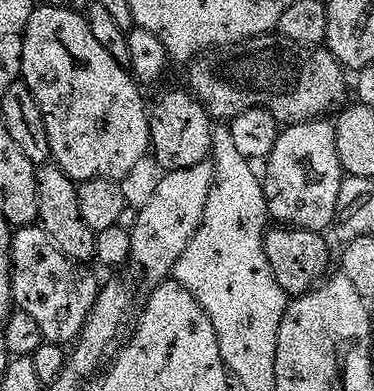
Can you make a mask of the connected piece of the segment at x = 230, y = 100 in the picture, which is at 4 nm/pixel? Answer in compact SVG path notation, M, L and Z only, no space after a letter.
M275 32L249 38L242 44L206 51L190 59L187 68L186 89L215 120L230 120L249 108L262 106L280 124L313 122L317 118L330 115L330 110L338 111L344 105L343 97L349 94L348 79L347 82L343 79L344 67L339 65L330 50L322 45L302 46Z

